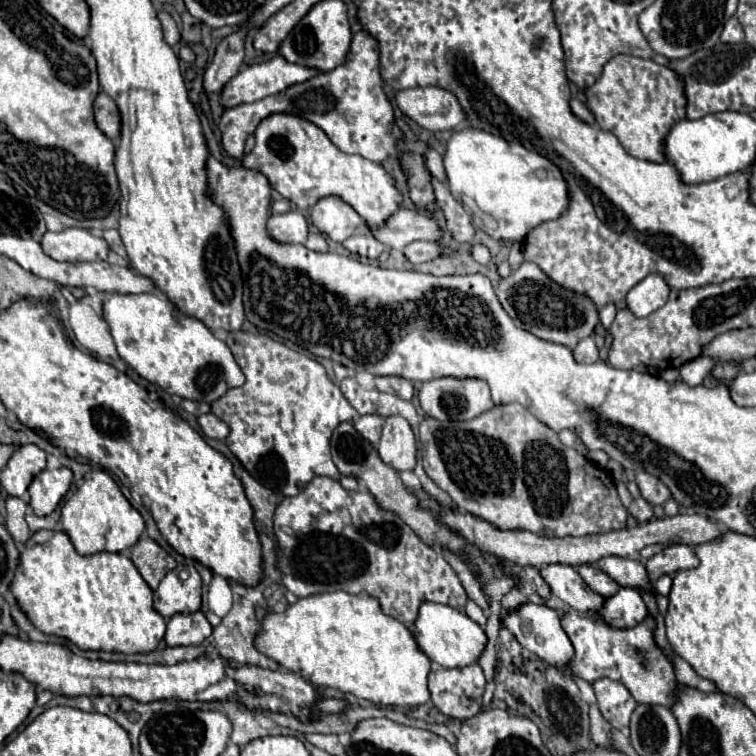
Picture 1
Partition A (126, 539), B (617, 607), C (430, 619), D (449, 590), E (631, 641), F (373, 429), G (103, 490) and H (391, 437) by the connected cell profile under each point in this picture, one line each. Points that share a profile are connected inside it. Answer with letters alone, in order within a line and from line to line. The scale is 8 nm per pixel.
A G
B
C
D
E
F
H

